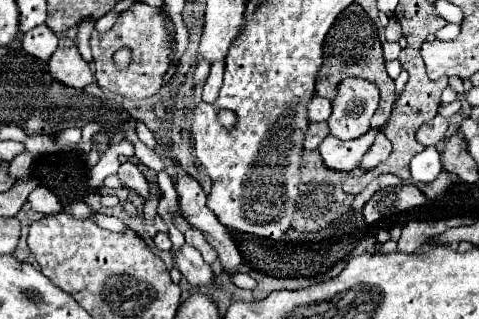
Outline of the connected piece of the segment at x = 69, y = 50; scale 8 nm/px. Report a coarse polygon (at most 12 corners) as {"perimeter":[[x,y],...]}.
{"perimeter":[[59,39],[49,59],[57,81],[75,89],[93,83],[87,61],[75,41]]}

